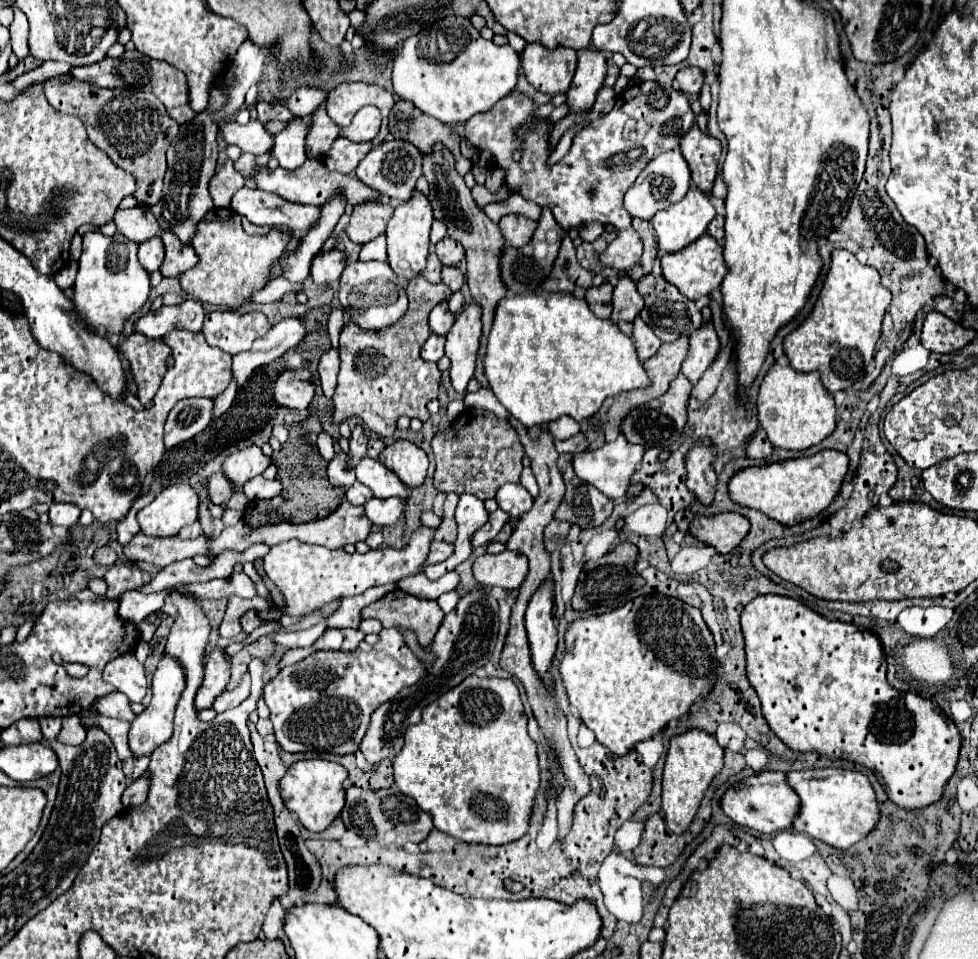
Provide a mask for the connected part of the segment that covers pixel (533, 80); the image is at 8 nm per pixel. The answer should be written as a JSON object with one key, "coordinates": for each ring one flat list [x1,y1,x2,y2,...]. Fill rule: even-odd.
{"coordinates":[[527,45,521,55,521,67,527,81,541,93,567,93,575,75,577,53,573,49,543,49,543,45]]}

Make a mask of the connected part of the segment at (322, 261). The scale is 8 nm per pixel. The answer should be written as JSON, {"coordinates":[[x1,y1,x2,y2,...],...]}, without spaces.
{"coordinates":[[341,249,319,251,311,263,311,277,315,285,331,285,339,281,343,269,347,265,347,253]]}

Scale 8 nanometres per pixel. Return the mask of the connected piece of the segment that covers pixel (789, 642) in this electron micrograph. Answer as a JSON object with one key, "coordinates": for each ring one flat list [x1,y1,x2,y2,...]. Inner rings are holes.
{"coordinates":[[759,595,755,597,741,613,741,629,743,629,743,637,745,637,745,653,747,653,747,679,753,685,753,689,759,695,761,701,761,713,769,725,769,729,793,751,817,751,829,759,849,759,855,763,865,765,867,769,873,769,877,773,877,777,881,779,881,783,885,785,885,791,889,795,889,799,905,809,919,809,919,807,929,807,931,803,939,801,943,795,943,789,947,785,947,781,951,779,951,775,955,773,957,767,957,757,959,757,959,747,961,747,961,735,959,729,955,727,955,723,941,711,939,705,935,705,935,701,927,699,927,705,931,705,931,709,927,709,927,705,917,705,917,695,913,693,901,693,897,689,893,689,887,679,885,679,885,655,883,655,883,647,879,643,879,639,867,631,865,627,853,625,853,623,841,623,841,621,829,621,825,617,821,617,819,613,811,611,809,607,805,607,803,603,791,599,791,597,783,597,783,595]]}

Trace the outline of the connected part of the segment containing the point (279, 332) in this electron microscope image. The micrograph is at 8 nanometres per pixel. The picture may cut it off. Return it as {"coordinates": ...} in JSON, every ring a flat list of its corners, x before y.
{"coordinates":[[289,317,273,325,267,335,257,339,245,353,233,357,233,377,241,387,255,367,269,365,283,357,289,349,297,347,305,339,305,323,299,317]]}

